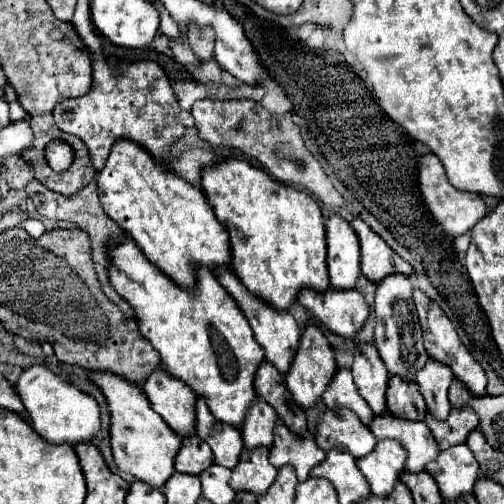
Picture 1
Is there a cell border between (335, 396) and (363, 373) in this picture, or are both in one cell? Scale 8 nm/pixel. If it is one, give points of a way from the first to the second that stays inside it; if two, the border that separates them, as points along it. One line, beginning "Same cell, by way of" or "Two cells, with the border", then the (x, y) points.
Two cells, with the border (351, 369), (357, 390), (361, 393), (363, 400), (370, 406), (373, 414), (376, 415)

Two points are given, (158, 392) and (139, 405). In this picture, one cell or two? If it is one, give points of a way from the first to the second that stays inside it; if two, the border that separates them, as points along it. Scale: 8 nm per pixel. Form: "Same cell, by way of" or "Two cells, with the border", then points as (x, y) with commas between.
Two cells, with the border (142, 388), (153, 410), (156, 410), (157, 414), (160, 414), (160, 417), (182, 439)

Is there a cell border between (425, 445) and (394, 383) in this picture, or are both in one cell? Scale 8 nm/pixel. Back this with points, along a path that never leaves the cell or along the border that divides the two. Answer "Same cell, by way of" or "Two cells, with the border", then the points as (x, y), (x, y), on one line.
Two cells, with the border (388, 411), (390, 412), (390, 415), (392, 417), (398, 418), (400, 419), (400, 421), (425, 422)

